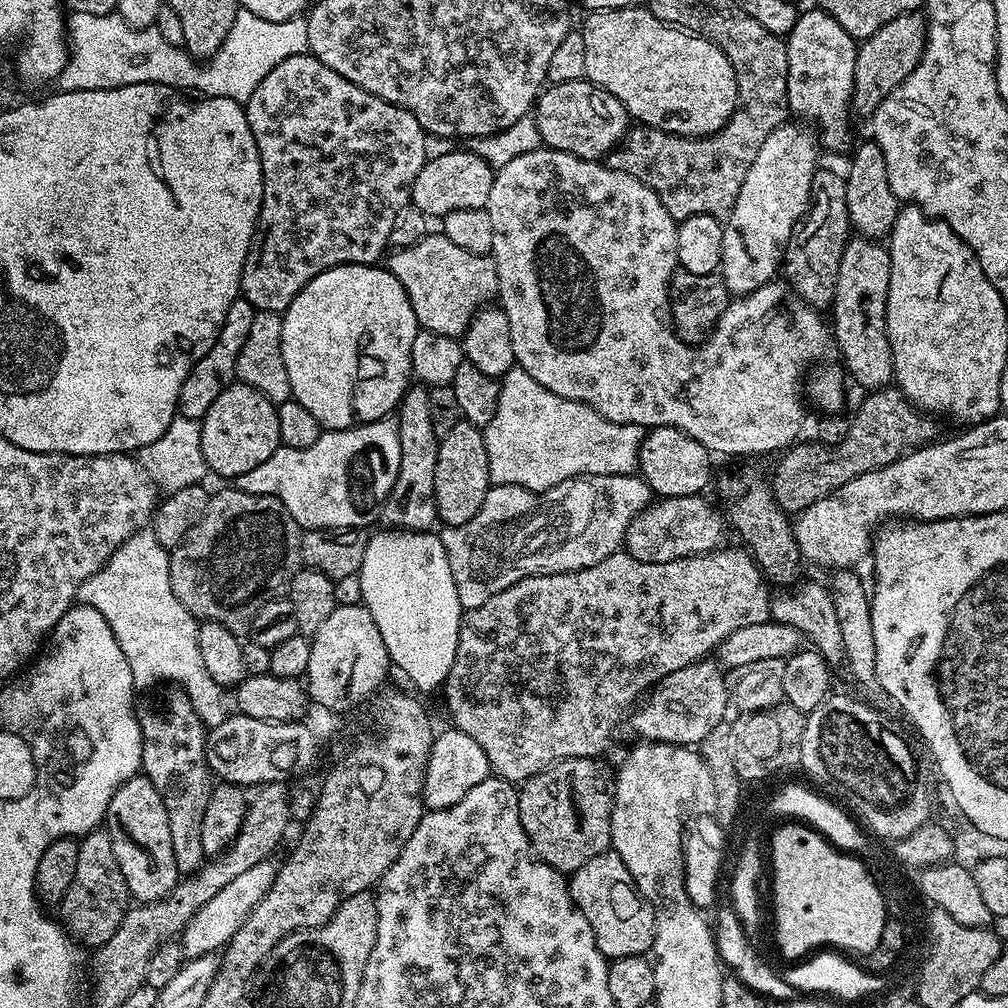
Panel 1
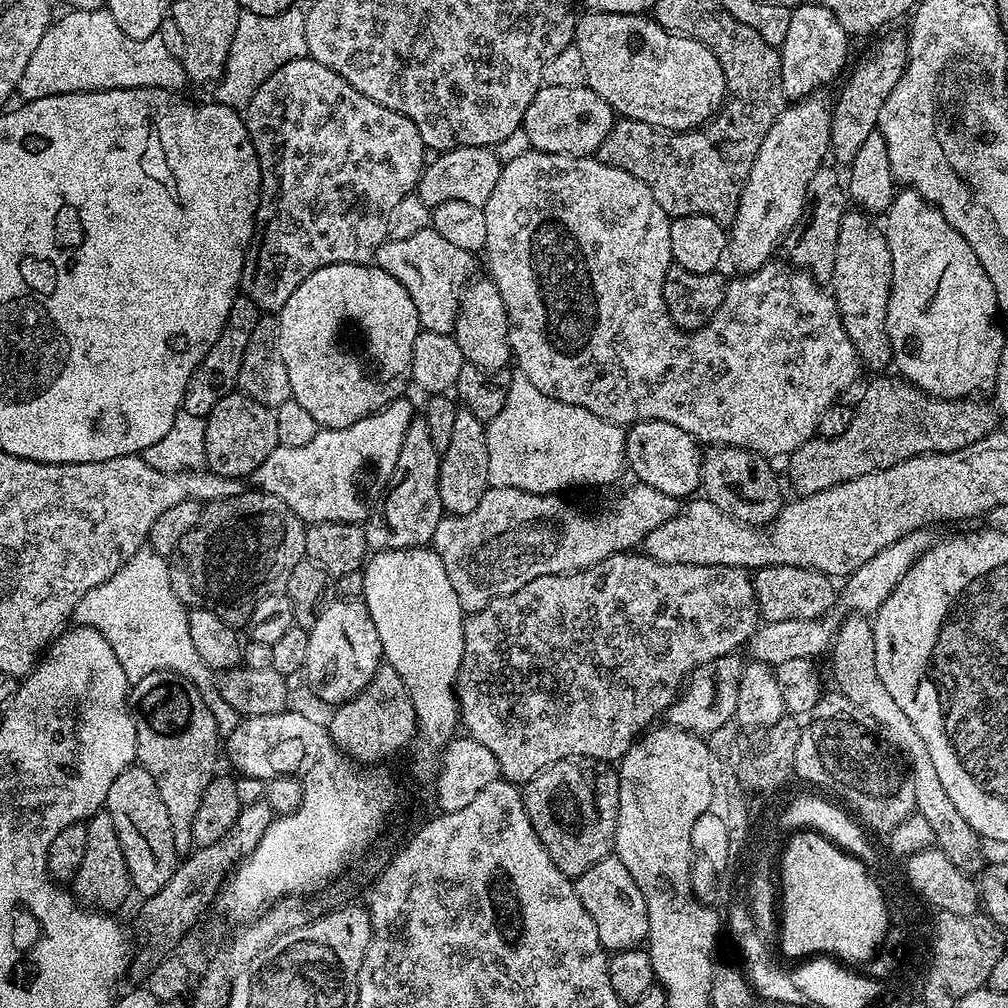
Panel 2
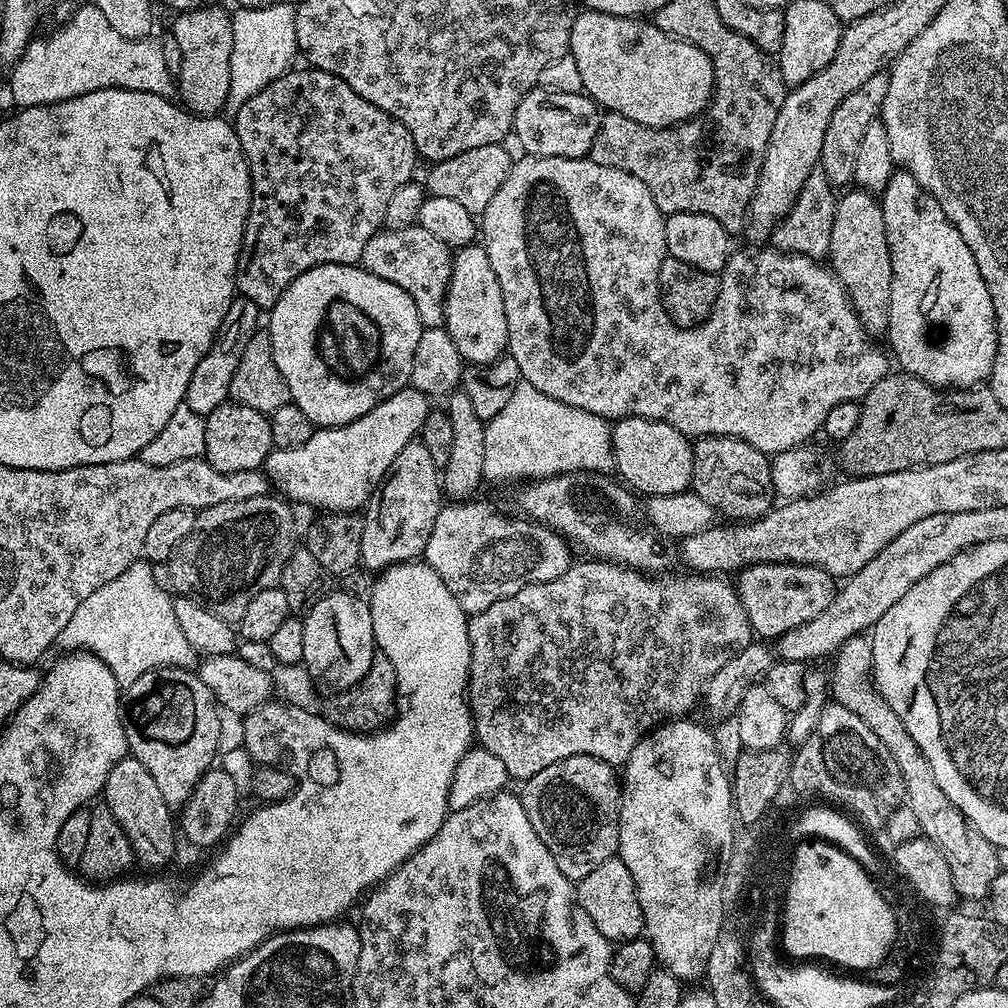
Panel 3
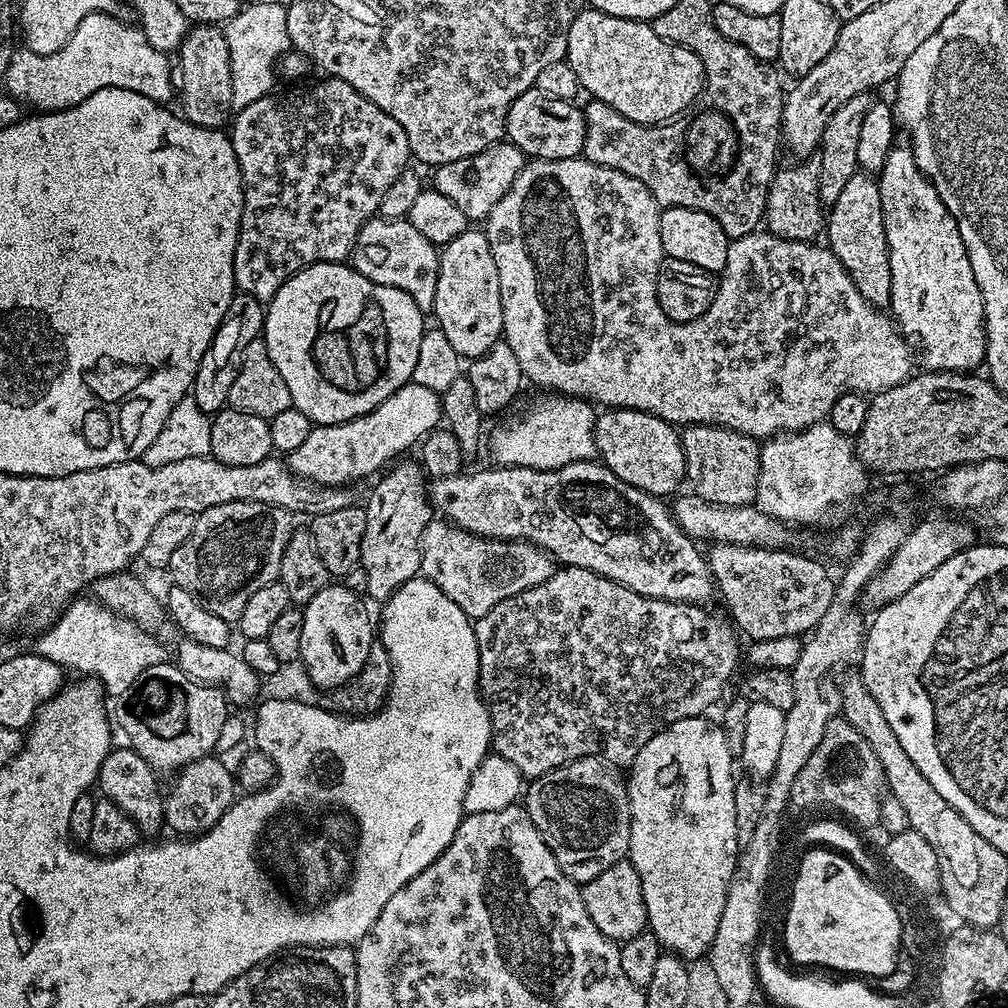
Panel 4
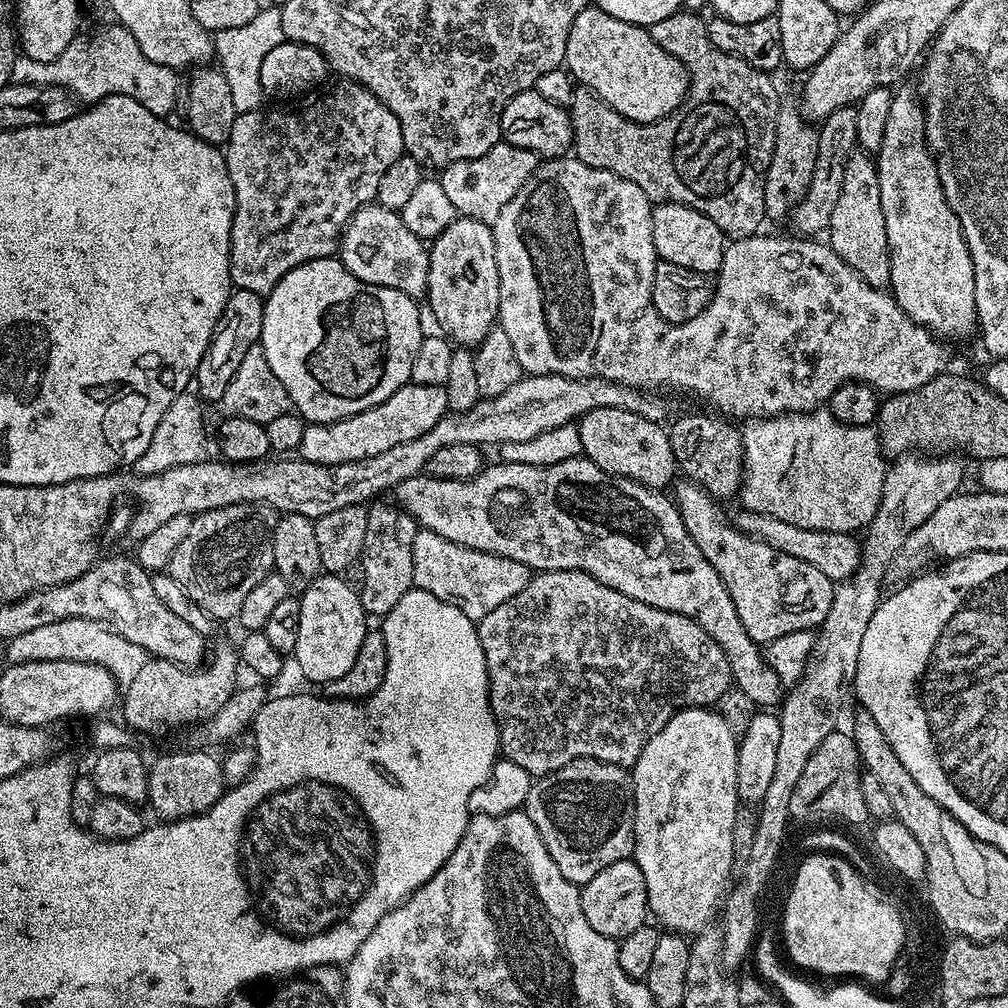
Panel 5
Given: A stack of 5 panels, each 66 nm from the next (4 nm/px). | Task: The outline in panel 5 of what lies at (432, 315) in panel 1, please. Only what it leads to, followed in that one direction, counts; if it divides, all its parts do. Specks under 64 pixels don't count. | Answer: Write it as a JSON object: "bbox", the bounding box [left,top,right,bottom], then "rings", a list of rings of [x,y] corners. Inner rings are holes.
{"bbox":[338,202,428,298],"rings":[[[373,202],[362,206],[352,215],[338,241],[338,259],[344,263],[346,270],[350,270],[350,274],[354,274],[354,278],[358,278],[362,282],[402,290],[402,294],[413,298],[427,297],[428,248],[425,241],[410,234],[410,230],[406,230],[399,212],[383,208],[378,203]]]}

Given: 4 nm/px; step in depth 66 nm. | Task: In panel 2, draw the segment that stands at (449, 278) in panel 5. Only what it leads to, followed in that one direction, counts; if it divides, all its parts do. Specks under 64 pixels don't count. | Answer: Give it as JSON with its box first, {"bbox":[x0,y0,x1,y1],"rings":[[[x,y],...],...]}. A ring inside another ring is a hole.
{"bbox":[454,278,512,372],"rings":[[[491,278],[483,279],[473,279],[465,287],[460,297],[460,306],[456,309],[454,335],[467,363],[487,372],[503,372],[512,360],[508,315],[502,302],[502,294],[498,294],[496,283]]]}

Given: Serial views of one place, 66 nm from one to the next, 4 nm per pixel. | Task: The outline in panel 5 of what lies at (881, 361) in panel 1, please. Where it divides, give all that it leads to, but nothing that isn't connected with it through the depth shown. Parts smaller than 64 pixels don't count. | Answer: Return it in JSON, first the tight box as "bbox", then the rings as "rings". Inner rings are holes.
{"bbox":[826,150,891,290],"rings":[[[863,150],[853,152],[846,162],[846,170],[842,174],[842,190],[838,190],[838,202],[834,205],[834,214],[830,214],[826,240],[870,287],[884,290],[891,285],[886,218],[882,214],[878,170],[875,159]]]}

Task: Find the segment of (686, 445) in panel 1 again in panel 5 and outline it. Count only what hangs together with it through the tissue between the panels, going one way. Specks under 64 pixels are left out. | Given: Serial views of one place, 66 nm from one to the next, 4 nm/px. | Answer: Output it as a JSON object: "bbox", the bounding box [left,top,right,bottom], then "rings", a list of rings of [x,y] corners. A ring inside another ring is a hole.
{"bbox":[578,408,678,490],"rings":[[[603,408],[602,410],[590,410],[586,415],[580,417],[578,427],[582,438],[583,455],[604,472],[609,472],[612,476],[624,476],[628,480],[657,490],[667,489],[667,484],[671,485],[677,479],[678,462],[674,458],[671,435],[665,429],[663,432],[660,429],[663,427],[657,421],[647,420],[638,414],[630,414],[630,410]]]}

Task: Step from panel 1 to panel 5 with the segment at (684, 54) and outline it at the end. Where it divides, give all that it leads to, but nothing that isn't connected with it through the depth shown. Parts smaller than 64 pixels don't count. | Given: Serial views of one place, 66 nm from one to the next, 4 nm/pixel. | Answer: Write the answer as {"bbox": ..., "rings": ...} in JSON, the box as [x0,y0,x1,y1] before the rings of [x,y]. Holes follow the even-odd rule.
{"bbox":[564,6,688,124],"rings":[[[595,6],[583,8],[578,18],[574,18],[566,38],[564,64],[577,85],[591,90],[595,96],[618,110],[618,114],[639,124],[655,124],[657,120],[666,118],[688,94],[688,72],[683,62],[674,54],[662,50],[647,27],[622,22],[622,18],[610,18],[610,14]]]}

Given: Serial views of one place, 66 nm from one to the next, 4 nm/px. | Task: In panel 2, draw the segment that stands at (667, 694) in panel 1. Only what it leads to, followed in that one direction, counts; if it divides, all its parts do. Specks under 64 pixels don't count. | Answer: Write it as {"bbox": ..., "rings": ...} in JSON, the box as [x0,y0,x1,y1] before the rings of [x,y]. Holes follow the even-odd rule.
{"bbox":[666,655,745,738],"rings":[[[739,655],[723,656],[718,658],[713,664],[703,664],[693,671],[686,680],[686,683],[677,696],[676,701],[669,706],[666,713],[666,720],[671,727],[681,728],[687,732],[692,732],[695,736],[707,738],[718,726],[726,726],[736,715],[738,706],[738,682],[742,678],[745,661],[739,660]]]}

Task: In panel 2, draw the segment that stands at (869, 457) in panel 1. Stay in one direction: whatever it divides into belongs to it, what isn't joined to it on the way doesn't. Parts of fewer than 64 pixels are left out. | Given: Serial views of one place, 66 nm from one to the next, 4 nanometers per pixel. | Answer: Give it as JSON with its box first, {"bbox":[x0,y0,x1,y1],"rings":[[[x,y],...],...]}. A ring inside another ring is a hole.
{"bbox":[787,374,998,497],"rings":[[[880,374],[864,388],[864,397],[854,404],[852,421],[846,426],[846,434],[813,438],[802,442],[787,457],[788,480],[797,497],[818,494],[818,490],[830,490],[830,486],[838,486],[842,482],[850,482],[854,478],[862,478],[862,474],[870,474],[878,470],[886,470],[890,466],[898,466],[898,462],[906,462],[926,452],[953,452],[962,450],[984,436],[997,431],[998,412],[991,403],[979,404],[979,399],[941,400],[939,396],[930,396],[899,375]]]}

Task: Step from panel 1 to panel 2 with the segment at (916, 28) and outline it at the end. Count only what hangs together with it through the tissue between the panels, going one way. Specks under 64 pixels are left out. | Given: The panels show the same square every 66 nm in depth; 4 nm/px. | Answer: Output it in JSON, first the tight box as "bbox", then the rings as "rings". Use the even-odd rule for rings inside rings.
{"bbox":[830,31,908,166],"rings":[[[889,31],[889,36],[881,35],[876,45],[868,52],[868,57],[853,70],[843,81],[844,89],[840,92],[836,104],[831,105],[832,125],[830,126],[830,156],[840,166],[851,164],[854,154],[858,154],[862,141],[874,131],[880,123],[880,111],[886,106],[886,98],[890,98],[890,90],[898,86],[898,78],[908,65],[908,41],[905,33]]]}

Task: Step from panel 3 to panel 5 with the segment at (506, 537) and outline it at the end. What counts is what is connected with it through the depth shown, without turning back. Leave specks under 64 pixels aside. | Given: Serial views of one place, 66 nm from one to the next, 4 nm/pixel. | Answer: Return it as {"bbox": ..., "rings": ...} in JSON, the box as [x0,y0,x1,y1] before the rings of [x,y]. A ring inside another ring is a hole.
{"bbox":[413,530,533,622],"rings":[[[420,530],[414,538],[413,585],[434,594],[434,598],[442,598],[450,606],[458,606],[474,622],[486,618],[490,610],[498,610],[502,602],[510,602],[518,590],[526,590],[533,575],[533,569],[514,558],[467,548],[442,538],[442,534]]]}

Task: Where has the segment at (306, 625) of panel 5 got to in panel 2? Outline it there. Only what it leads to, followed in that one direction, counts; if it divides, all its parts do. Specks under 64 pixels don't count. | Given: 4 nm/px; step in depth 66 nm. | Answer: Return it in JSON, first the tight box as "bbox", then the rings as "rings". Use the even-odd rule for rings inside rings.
{"bbox":[306,599,386,706],"rings":[[[333,599],[321,607],[316,615],[314,626],[308,629],[310,647],[306,654],[306,673],[307,682],[312,688],[317,701],[325,700],[328,706],[344,704],[350,698],[354,698],[374,678],[374,670],[382,663],[382,657],[386,652],[386,645],[378,638],[378,630],[374,618],[370,618],[370,610],[364,605],[363,599],[342,600]]]}

